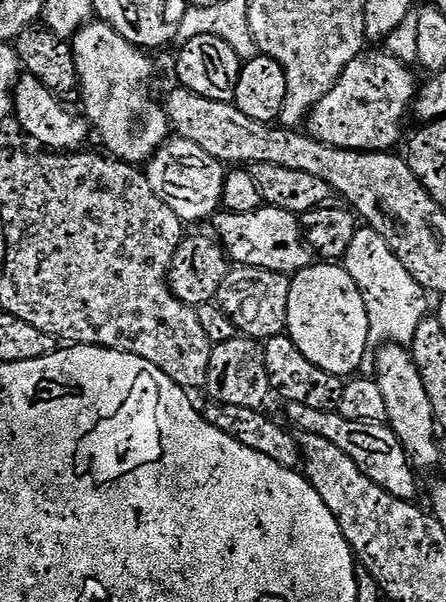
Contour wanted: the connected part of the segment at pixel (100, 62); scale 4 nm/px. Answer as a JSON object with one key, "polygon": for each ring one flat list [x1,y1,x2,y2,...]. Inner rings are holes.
{"polygon":[[101,21,91,22,82,27,76,35,73,36,72,46,74,48,74,57,78,60,78,78,80,80,80,103,86,106,84,111,85,118,89,126,102,138,102,143,107,147,113,158,120,163,129,163,131,165,144,165,144,157,148,157,150,151,150,131,140,131,142,123,136,123,136,103,140,97,136,97,136,71,140,73,138,79,144,79,147,82,153,80,154,67,150,64,150,59,145,50,134,47,120,33,116,33,114,28]]}

